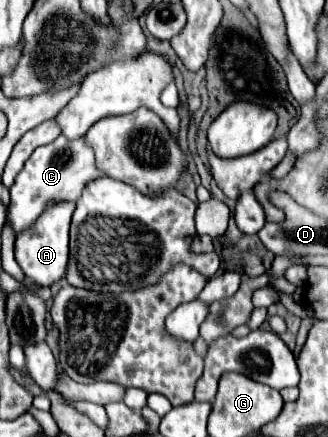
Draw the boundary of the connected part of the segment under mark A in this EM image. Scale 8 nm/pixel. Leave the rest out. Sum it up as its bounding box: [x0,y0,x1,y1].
[16,203,74,287]

